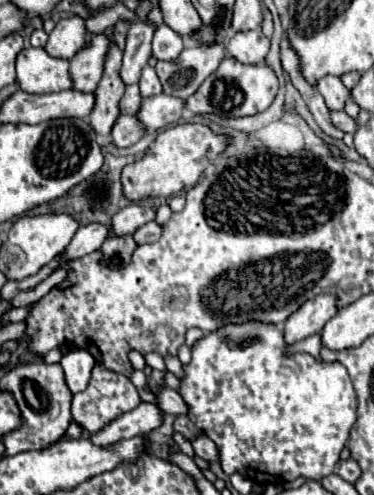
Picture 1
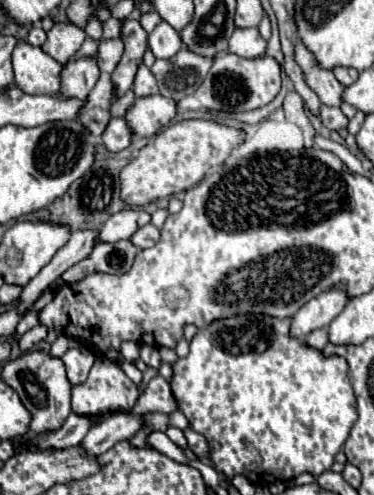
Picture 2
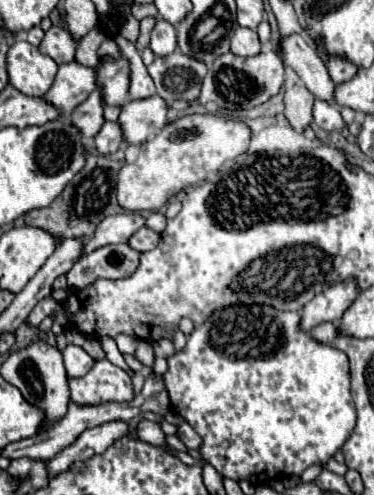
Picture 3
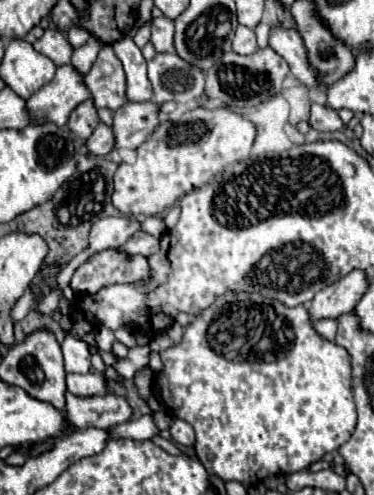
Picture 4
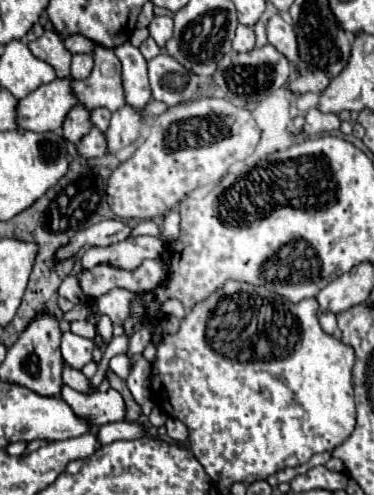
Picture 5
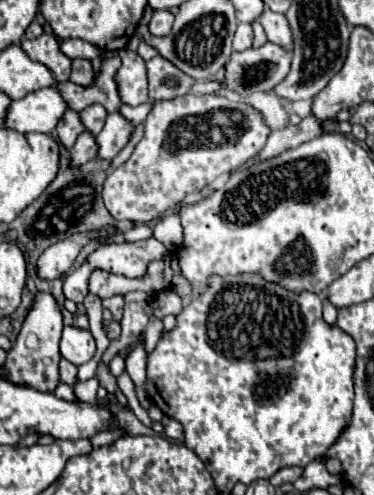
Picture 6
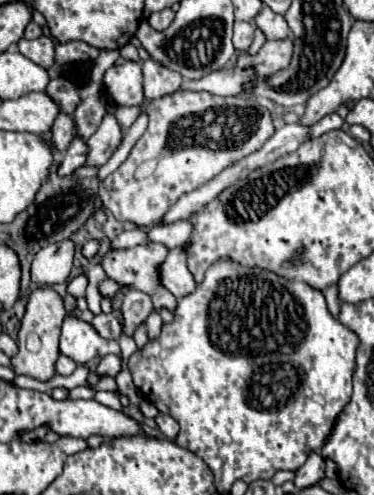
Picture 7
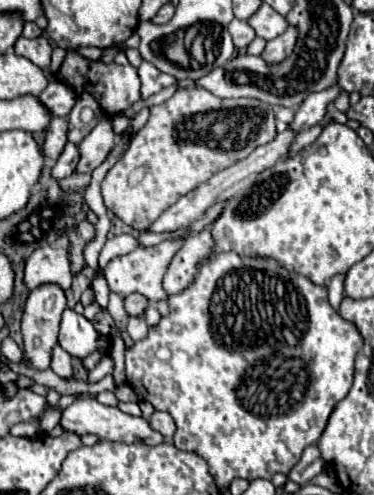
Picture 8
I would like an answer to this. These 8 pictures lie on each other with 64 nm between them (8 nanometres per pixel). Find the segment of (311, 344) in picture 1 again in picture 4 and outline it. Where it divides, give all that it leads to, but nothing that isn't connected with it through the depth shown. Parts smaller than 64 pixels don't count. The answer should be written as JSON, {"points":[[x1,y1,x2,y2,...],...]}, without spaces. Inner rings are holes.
{"points":[[318,320,316,322,316,332,320,334,320,336,324,336,326,340,334,340,334,336,336,336,336,320]]}

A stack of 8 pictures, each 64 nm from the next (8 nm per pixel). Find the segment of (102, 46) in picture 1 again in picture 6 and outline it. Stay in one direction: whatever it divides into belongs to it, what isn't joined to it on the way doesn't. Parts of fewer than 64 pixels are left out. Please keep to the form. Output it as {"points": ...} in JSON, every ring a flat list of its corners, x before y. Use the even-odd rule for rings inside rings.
{"points":[[56,86,40,88,36,92,30,92,28,96,16,100,10,104,6,114,6,128,16,132,54,132,60,116,64,116,64,100,60,100,60,92,56,92]]}

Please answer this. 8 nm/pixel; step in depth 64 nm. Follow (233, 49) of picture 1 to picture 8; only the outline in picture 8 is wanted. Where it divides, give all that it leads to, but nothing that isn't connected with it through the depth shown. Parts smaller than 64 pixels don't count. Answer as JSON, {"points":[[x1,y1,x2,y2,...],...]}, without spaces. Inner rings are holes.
{"points":[[236,18,230,24,230,34,232,34,236,50,244,50,256,38,254,28,248,22,242,22,242,20,236,20]]}

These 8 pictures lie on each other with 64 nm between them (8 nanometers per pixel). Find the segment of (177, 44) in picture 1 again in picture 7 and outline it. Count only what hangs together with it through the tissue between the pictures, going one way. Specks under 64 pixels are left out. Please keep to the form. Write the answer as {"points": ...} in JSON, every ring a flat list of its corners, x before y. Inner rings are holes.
{"points":[[166,8,166,10,162,10,162,12,154,12,152,16,148,16,150,26,152,26,154,30,158,30,158,32,162,32,164,28,168,28,172,20,174,20,174,12,172,12,170,8]]}

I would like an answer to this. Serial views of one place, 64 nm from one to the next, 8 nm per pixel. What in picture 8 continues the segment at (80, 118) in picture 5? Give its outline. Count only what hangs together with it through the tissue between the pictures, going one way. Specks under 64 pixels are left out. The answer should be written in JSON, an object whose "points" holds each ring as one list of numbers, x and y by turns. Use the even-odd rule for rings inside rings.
{"points":[[54,116,46,130,46,142,44,142,46,158,58,158,66,142,68,142,68,120]]}

